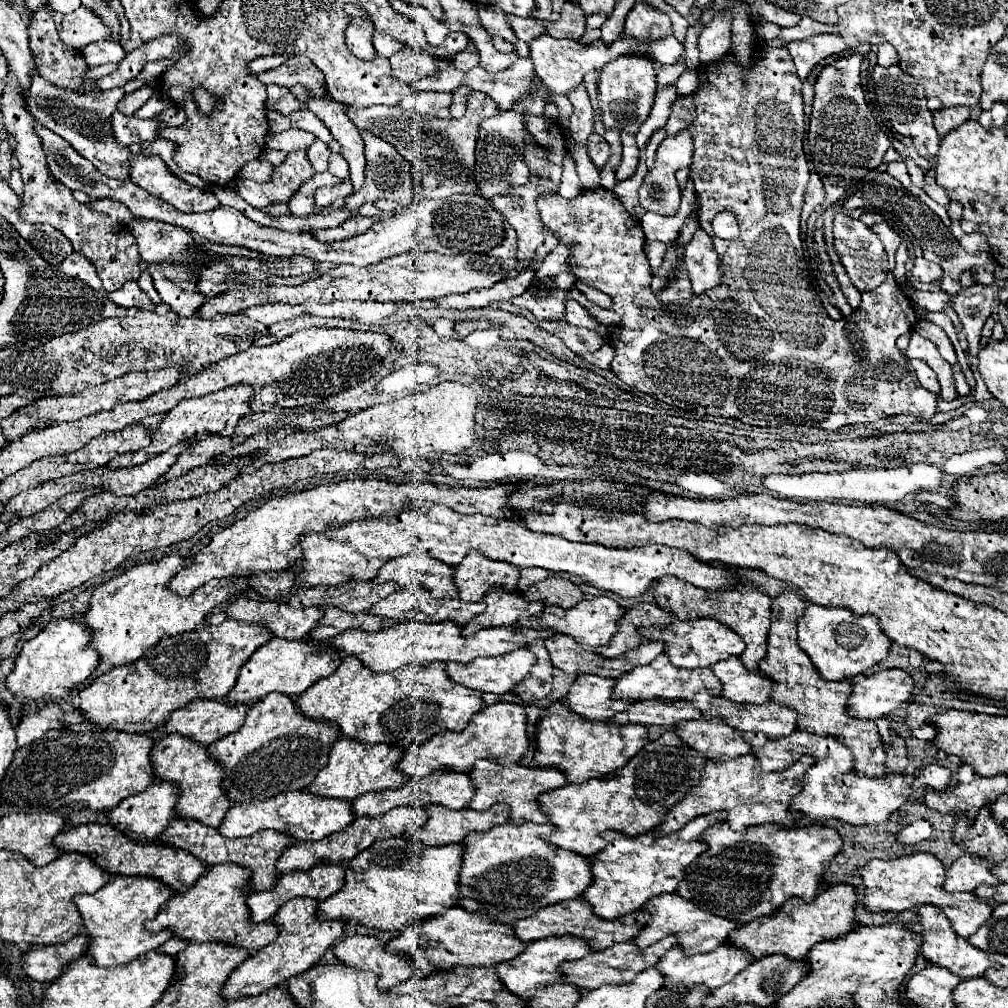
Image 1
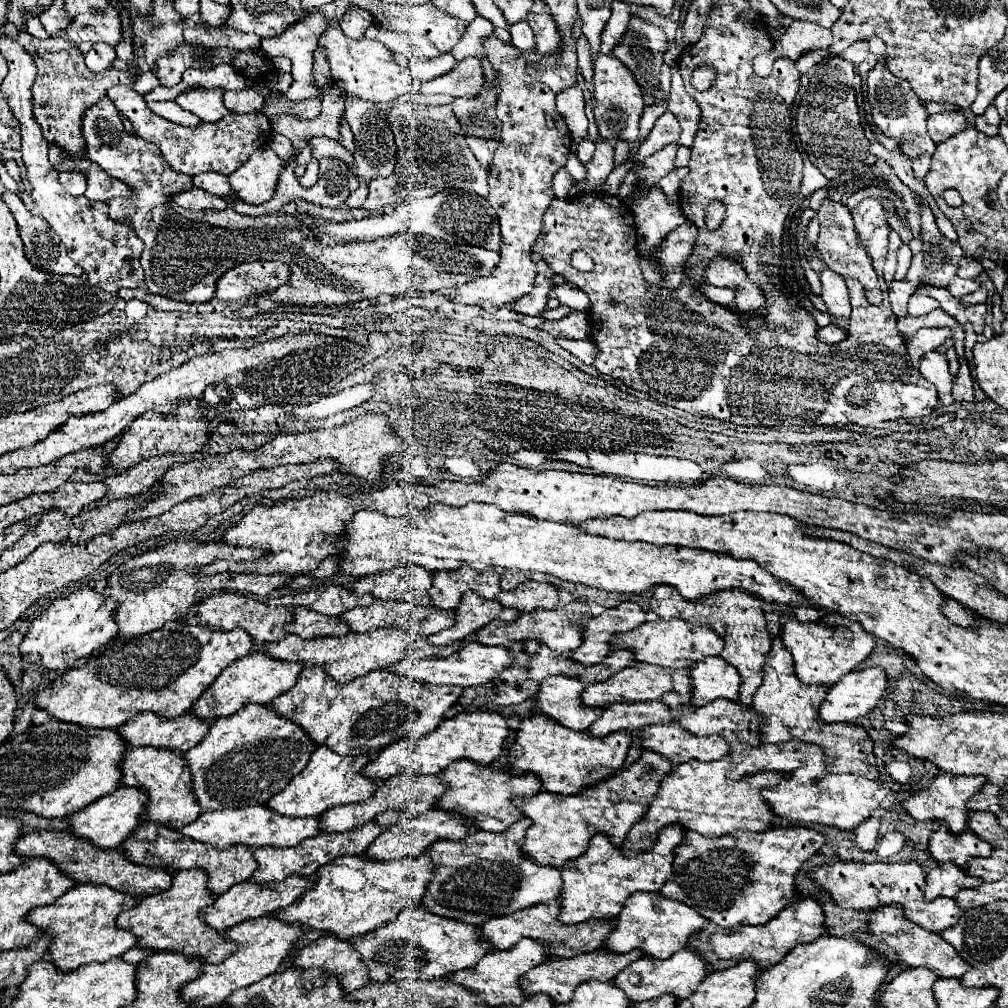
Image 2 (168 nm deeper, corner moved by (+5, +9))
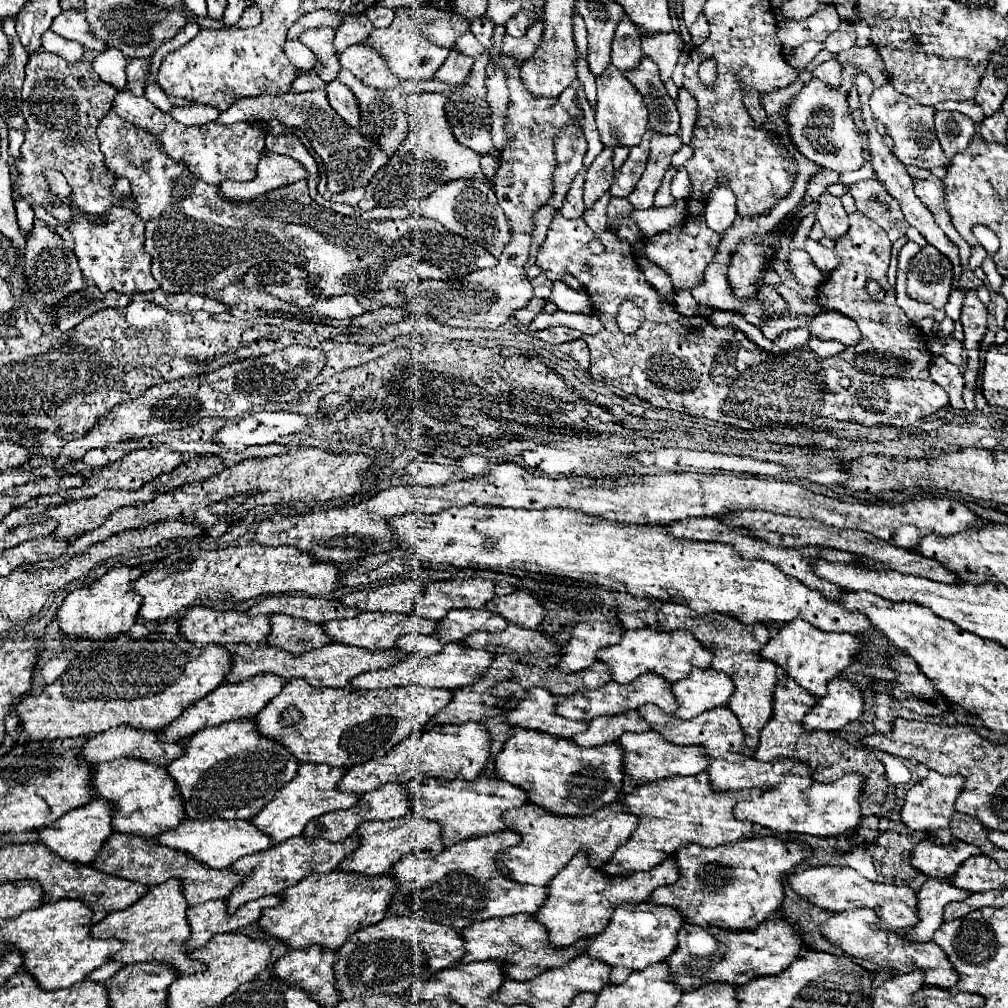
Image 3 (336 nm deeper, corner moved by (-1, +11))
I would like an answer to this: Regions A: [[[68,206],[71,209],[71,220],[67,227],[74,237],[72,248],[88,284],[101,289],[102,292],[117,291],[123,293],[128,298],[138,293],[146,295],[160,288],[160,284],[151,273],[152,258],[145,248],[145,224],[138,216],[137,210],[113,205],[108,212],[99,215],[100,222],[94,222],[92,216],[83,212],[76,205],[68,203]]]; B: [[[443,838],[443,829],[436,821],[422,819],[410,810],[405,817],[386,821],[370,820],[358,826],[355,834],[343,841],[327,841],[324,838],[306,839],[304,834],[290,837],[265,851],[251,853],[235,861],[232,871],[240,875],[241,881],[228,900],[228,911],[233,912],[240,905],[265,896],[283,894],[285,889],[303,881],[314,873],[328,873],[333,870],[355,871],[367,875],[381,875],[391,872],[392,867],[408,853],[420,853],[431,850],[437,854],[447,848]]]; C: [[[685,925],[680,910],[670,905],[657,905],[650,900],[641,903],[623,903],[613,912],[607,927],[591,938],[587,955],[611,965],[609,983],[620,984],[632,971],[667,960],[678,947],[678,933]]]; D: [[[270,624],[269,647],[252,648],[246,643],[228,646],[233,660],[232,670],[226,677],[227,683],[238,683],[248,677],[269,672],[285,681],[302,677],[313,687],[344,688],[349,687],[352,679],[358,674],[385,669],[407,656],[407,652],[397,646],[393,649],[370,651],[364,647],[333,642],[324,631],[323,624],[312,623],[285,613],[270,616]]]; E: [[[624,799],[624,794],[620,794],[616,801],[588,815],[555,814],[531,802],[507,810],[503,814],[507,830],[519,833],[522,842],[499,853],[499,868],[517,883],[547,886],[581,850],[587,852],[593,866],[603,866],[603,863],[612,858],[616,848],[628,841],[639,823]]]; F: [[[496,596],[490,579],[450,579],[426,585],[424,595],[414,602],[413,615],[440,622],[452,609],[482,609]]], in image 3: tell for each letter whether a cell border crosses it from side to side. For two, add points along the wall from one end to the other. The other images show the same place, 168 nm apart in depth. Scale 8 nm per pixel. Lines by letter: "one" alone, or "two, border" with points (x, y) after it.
A: one
B: two, border (355, 834), (359, 837), (359, 845), (338, 868)
C: one
D: two, border (331, 640), (328, 644), (323, 644), (298, 654), (293, 654), (277, 645), (269, 646)
E: one
F: one

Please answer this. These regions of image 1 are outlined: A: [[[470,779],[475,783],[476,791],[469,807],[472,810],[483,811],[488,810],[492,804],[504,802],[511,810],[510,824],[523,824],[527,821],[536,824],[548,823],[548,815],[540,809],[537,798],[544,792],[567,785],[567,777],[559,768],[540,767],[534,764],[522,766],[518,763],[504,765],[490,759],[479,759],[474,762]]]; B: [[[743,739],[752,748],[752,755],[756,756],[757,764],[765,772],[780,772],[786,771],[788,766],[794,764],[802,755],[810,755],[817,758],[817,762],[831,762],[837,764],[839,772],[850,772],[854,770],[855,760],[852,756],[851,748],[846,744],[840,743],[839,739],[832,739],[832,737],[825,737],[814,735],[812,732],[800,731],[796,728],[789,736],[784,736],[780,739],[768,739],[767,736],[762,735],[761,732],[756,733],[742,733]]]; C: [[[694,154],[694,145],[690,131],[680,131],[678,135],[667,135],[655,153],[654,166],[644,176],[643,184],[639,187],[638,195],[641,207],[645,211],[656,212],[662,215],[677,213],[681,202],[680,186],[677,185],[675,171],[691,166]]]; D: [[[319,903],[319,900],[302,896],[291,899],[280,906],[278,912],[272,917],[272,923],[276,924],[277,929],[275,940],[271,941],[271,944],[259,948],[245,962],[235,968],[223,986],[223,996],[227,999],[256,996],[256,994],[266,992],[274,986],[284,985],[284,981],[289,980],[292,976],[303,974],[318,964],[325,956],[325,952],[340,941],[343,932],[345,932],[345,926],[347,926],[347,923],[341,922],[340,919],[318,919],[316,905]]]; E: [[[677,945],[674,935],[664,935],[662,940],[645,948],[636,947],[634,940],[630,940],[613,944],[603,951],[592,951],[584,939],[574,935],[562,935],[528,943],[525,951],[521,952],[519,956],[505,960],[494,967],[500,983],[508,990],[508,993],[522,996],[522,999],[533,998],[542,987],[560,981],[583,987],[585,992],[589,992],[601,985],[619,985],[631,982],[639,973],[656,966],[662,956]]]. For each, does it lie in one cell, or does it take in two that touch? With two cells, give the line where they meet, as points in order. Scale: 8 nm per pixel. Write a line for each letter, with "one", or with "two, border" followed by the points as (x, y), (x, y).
A: one
B: one
C: one
D: one
E: two, border (592, 951), (583, 957), (565, 960), (558, 967), (564, 980)

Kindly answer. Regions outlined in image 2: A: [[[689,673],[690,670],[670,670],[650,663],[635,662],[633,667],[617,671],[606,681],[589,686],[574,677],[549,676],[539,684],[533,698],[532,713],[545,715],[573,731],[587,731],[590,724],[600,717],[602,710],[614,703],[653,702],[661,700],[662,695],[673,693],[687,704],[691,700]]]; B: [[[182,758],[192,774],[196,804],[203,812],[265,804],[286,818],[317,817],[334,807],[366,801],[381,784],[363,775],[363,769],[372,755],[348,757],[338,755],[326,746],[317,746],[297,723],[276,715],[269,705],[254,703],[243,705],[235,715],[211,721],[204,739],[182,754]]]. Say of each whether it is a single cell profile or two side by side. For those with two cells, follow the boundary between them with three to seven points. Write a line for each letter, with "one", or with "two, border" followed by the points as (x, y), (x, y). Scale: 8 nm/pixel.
A: two, border (585, 686), (581, 692), (581, 700), (588, 706), (600, 707), (602, 709)
B: two, border (317, 746), (307, 760), (307, 765), (264, 803)

